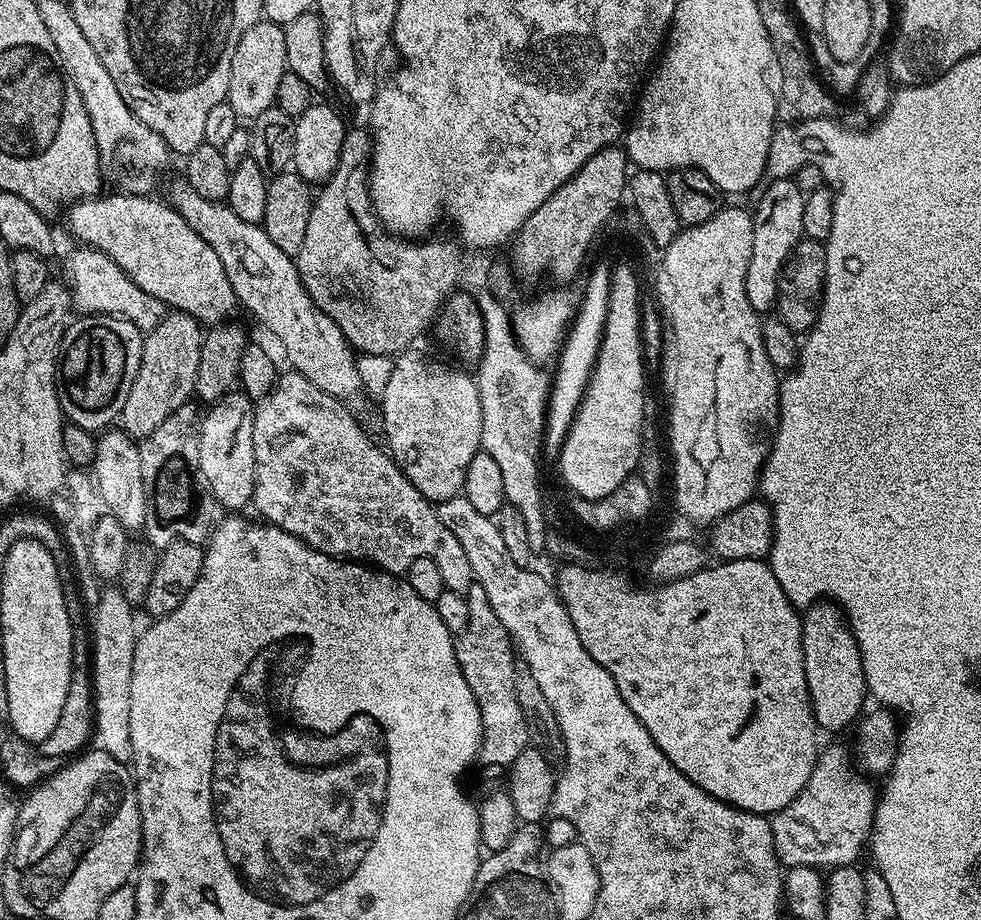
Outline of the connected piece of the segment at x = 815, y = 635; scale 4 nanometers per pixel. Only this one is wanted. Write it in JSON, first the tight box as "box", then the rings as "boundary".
{"box":[800,602,868,732],"boundary":[[[817,602],[807,609],[802,616],[802,627],[800,630],[800,641],[802,642],[802,654],[804,655],[804,669],[806,670],[806,686],[808,693],[812,699],[812,713],[816,715],[816,723],[821,729],[824,728],[828,732],[840,732],[843,728],[851,729],[853,725],[860,720],[862,716],[862,709],[860,707],[864,704],[864,696],[866,700],[866,693],[868,692],[868,684],[864,681],[864,667],[862,666],[862,658],[860,657],[860,647],[854,638],[852,629],[848,627],[848,622],[844,618],[844,613],[840,611],[839,607],[832,602]]]}

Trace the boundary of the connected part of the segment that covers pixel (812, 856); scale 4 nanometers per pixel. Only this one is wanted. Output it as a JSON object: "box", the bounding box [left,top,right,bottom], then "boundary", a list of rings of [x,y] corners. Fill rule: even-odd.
{"box":[771,748,877,866],"boundary":[[[832,748],[829,752],[819,753],[814,770],[800,791],[782,810],[778,810],[771,817],[772,842],[776,856],[781,865],[795,866],[810,864],[813,866],[835,866],[837,864],[856,864],[859,861],[860,847],[869,843],[872,835],[872,820],[876,816],[877,789],[872,789],[864,780],[851,776],[846,769],[840,768],[840,752]]]}

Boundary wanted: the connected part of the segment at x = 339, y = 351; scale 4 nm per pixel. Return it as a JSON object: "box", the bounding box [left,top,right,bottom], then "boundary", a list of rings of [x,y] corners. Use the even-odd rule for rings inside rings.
{"box":[170,188,362,402],"boundary":[[[180,188],[174,189],[170,203],[180,211],[182,218],[186,218],[186,222],[190,222],[194,234],[210,242],[214,254],[218,254],[218,259],[222,261],[222,270],[226,270],[226,278],[230,278],[230,286],[237,301],[243,307],[245,304],[280,339],[280,344],[284,347],[289,362],[292,363],[289,365],[295,371],[310,378],[310,382],[314,382],[318,390],[330,394],[341,402],[349,402],[348,400],[354,399],[359,392],[362,392],[357,353],[342,334],[340,327],[310,298],[306,286],[300,280],[295,259],[274,246],[274,242],[267,237],[260,224],[242,222],[242,218],[238,218],[238,214],[234,214],[234,210],[230,210],[227,203],[215,204],[191,190],[184,192]]]}

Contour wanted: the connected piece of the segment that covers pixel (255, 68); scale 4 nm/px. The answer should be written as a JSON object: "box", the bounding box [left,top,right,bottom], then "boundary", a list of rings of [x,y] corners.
{"box":[226,18,286,118],"boundary":[[[262,18],[242,38],[238,38],[238,46],[234,46],[234,58],[230,62],[230,86],[226,103],[236,111],[237,117],[253,118],[267,108],[275,105],[278,94],[278,81],[286,71],[286,38],[281,25],[272,20]]]}

